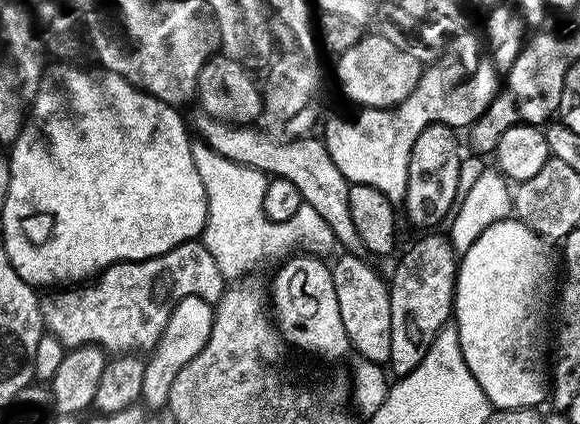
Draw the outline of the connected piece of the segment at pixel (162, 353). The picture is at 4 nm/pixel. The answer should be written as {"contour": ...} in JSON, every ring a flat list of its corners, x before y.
{"contour":[[190,295,181,297,169,313,169,321,165,321,165,329,157,344,150,352,145,362,145,378,141,384,141,399,148,408,166,408,169,389,173,385,173,377,187,364,197,357,209,339,211,332,211,320,213,318,213,307,208,300]]}

